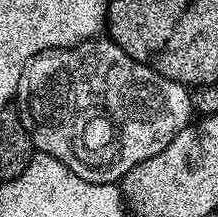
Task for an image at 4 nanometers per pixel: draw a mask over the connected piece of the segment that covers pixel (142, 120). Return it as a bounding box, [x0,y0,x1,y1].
[16,36,191,184]

